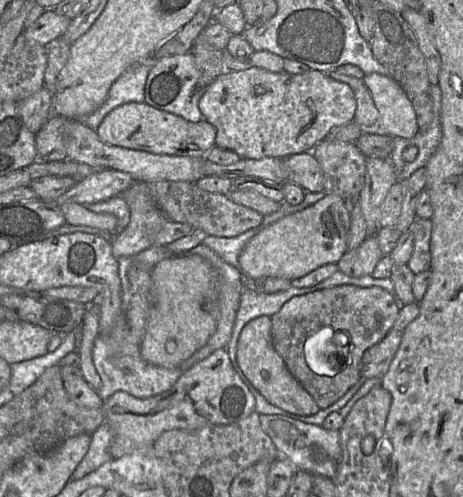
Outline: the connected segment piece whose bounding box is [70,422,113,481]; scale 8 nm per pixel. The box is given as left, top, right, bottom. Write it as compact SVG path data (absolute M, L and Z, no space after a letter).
M103 422L91 435L89 449L74 470L70 480L82 479L87 474L113 459L110 453L112 437L111 427L106 422Z

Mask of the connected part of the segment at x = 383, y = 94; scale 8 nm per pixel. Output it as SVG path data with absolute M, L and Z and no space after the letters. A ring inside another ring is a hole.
M379 73L365 75L363 83L379 114L374 133L413 138L418 132L416 114L401 86L390 76Z

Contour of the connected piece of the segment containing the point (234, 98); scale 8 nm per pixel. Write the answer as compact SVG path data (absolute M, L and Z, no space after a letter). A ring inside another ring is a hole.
M251 67L240 71L224 70L224 72L206 88L199 100L198 107L202 113L203 120L206 120L216 128L215 146L222 149L232 150L241 158L261 159L272 157L284 159L292 154L310 152L315 145L328 137L333 128L352 122L356 112L356 99L354 91L349 85L332 79L329 74L325 72L308 70L302 74L289 74L285 71L274 73L259 67Z

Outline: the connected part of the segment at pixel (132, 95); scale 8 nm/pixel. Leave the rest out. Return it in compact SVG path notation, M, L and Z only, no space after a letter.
M136 63L130 66L113 82L102 105L80 120L96 132L104 117L116 107L131 102L144 102L145 82L150 68L150 63Z

